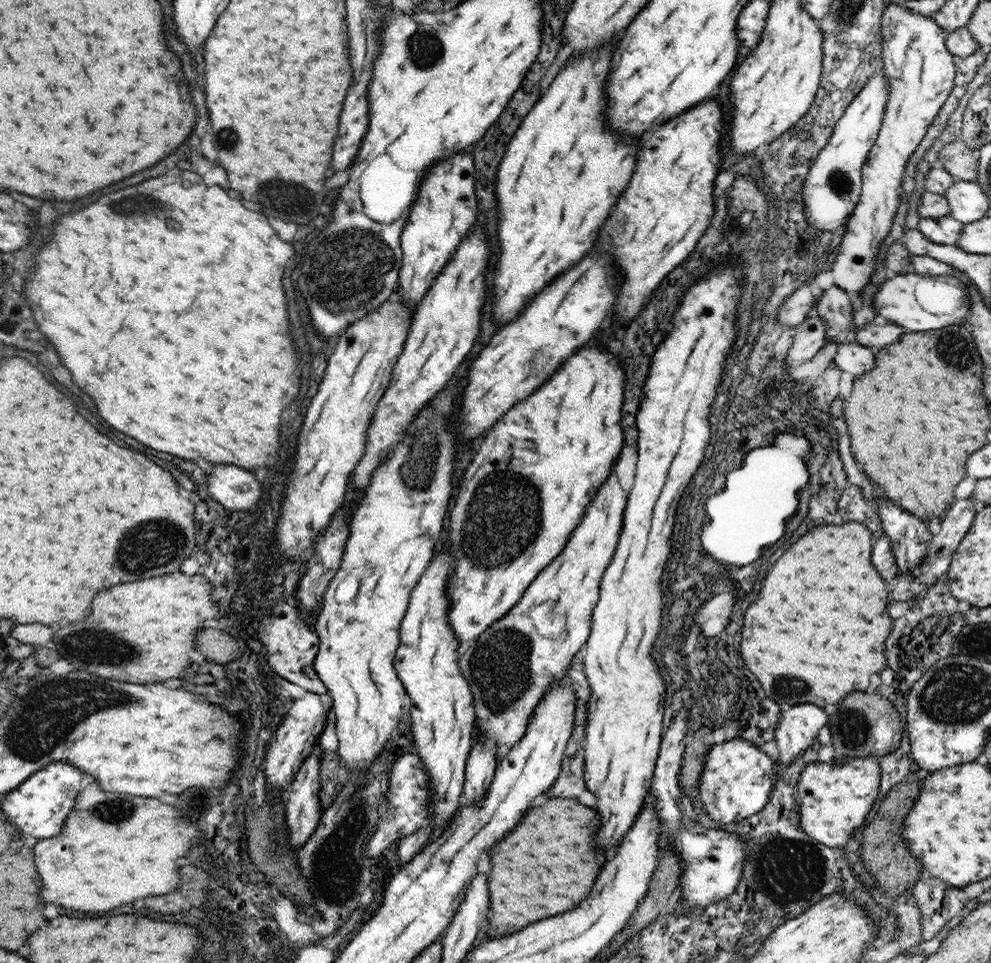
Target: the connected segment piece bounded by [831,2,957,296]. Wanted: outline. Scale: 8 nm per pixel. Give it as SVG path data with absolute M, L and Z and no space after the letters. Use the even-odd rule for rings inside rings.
M888 2L881 18L881 36L882 70L889 82L888 104L878 138L861 170L859 202L841 228L841 243L831 264L834 284L851 296L862 295L869 285L879 248L898 210L898 188L908 159L951 94L957 71L953 54L945 45L947 32L931 17Z

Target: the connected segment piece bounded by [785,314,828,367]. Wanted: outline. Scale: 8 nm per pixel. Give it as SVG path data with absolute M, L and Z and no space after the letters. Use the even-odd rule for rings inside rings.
M816 314L806 317L798 327L800 331L794 335L793 344L786 354L785 362L788 367L800 366L812 360L825 346L828 337L824 322Z

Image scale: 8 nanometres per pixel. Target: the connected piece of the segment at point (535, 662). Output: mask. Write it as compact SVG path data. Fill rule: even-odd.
M616 463L613 464L605 483L601 484L592 497L593 501L588 503L578 526L568 537L560 554L552 560L552 564L539 572L520 597L518 604L513 606L506 616L488 627L459 659L460 670L468 681L474 697L476 730L473 738L476 740L480 735L485 739L489 738L490 747L497 750L497 762L524 736L535 706L541 702L547 690L566 680L572 656L588 640L594 607L599 599L600 583L614 556L627 503L627 497L622 491L614 468Z

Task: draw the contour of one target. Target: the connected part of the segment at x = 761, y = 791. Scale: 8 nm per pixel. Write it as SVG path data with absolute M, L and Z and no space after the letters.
M729 740L709 749L700 777L698 800L708 816L720 824L739 823L760 812L775 789L775 762L760 746L747 740Z

